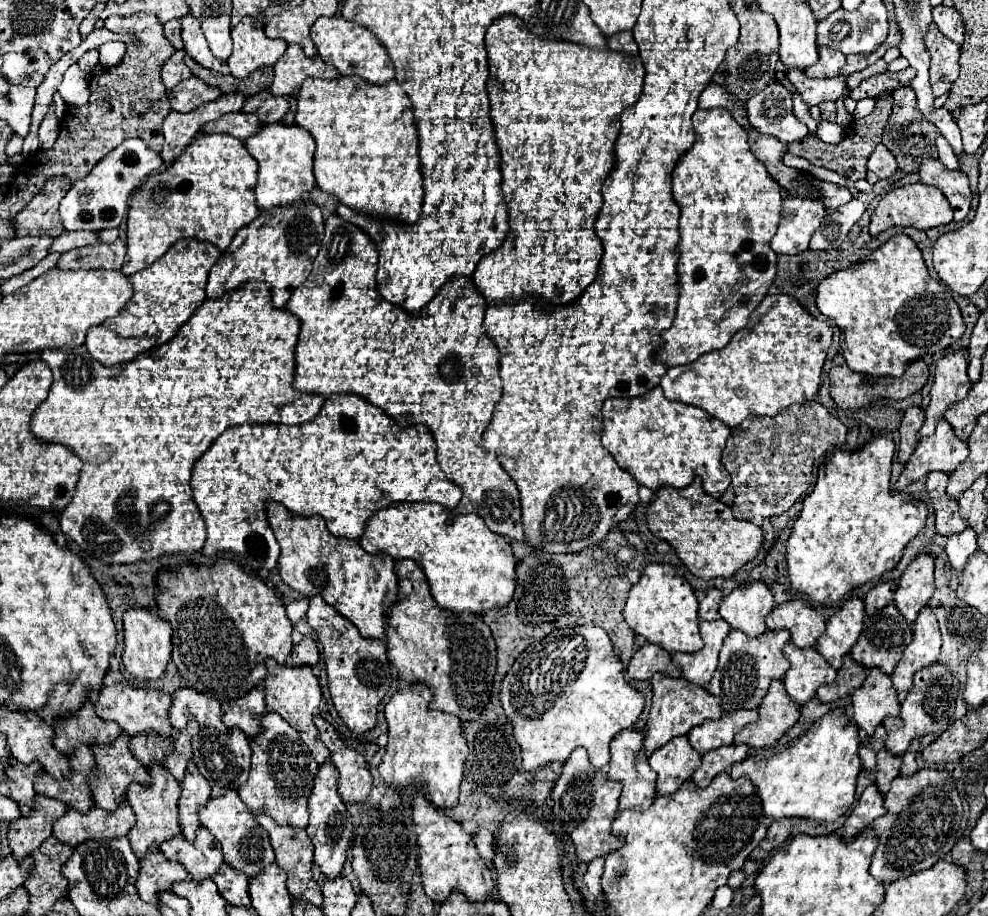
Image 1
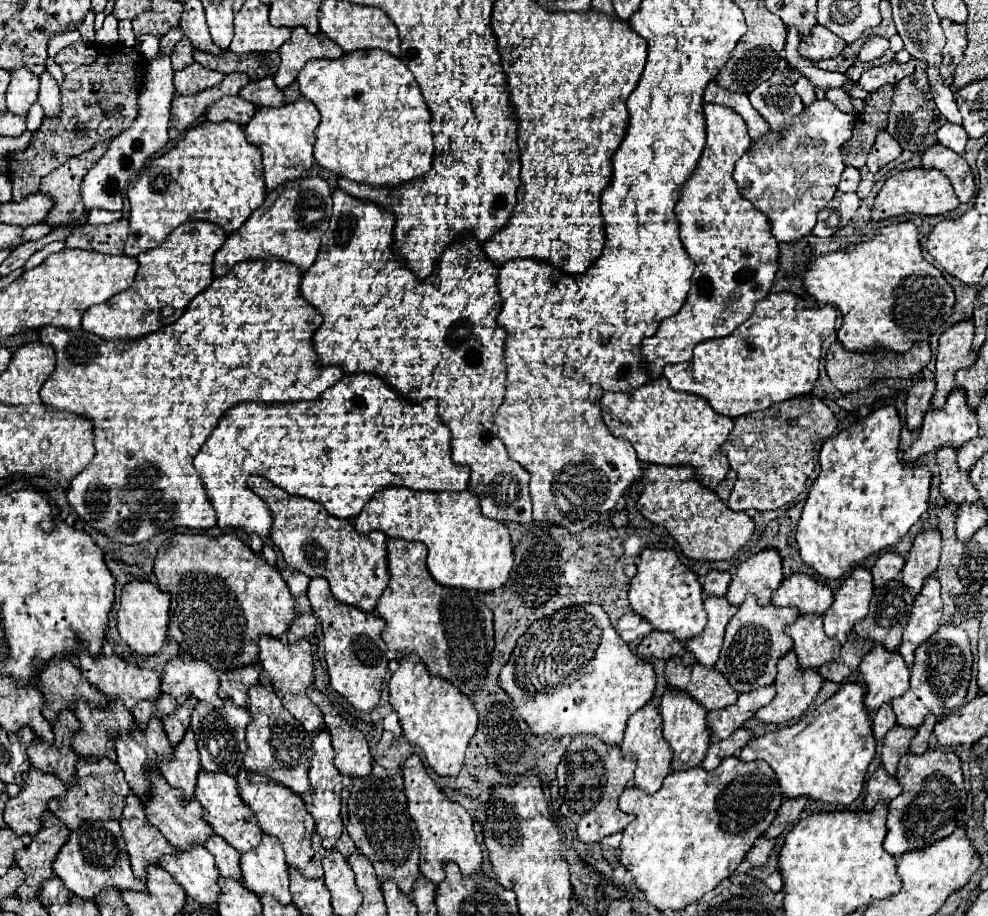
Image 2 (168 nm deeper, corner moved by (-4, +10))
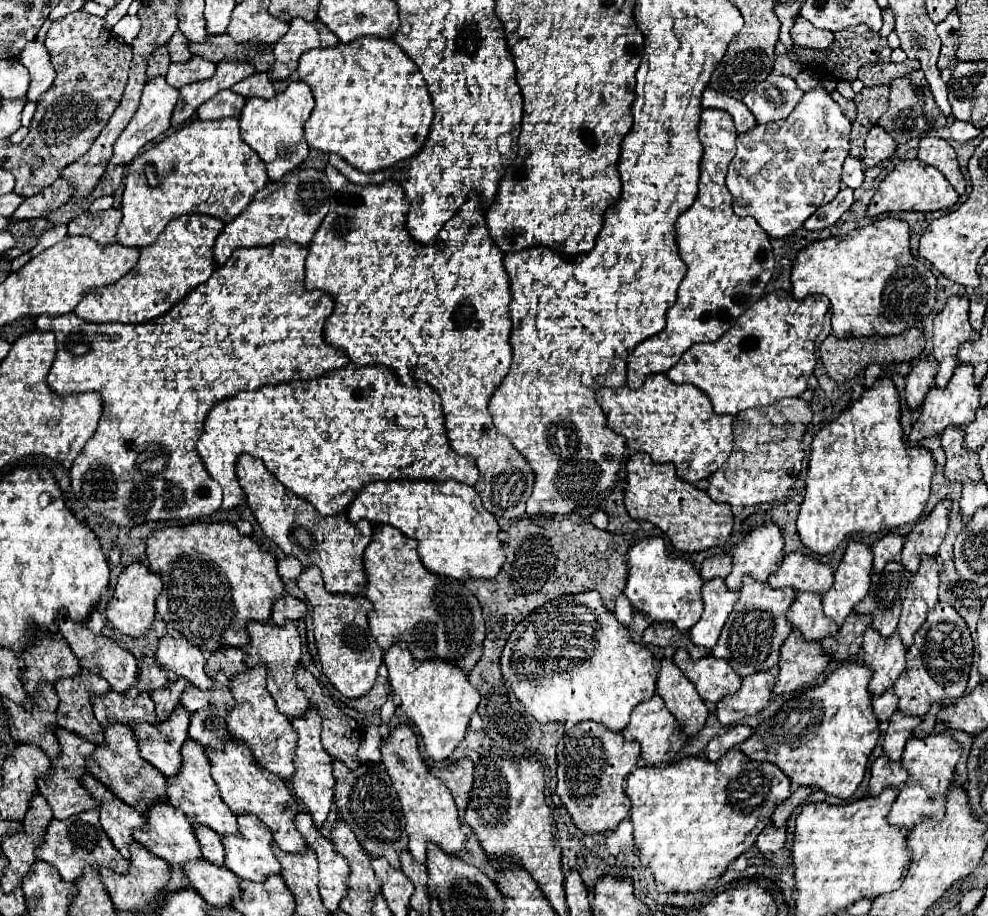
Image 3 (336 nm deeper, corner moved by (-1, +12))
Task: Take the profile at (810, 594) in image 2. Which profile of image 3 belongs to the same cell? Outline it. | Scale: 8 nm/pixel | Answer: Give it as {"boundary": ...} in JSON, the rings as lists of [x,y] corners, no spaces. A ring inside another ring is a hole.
{"boundary":[[[787,553],[781,567],[767,581],[773,589],[793,587],[795,591],[811,591],[823,595],[833,585],[833,569],[805,553]]]}

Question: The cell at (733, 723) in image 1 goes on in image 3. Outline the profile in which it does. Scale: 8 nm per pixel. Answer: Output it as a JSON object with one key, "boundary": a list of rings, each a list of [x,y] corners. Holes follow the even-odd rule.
{"boundary":[[[779,669],[757,671],[743,679],[741,689],[735,695],[727,695],[717,703],[717,717],[723,725],[735,725],[743,717],[759,713],[771,699],[773,685],[777,681]]]}

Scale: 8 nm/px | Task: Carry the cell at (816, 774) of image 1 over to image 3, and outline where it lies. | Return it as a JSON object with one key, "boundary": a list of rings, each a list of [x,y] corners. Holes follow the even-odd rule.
{"boundary":[[[847,663],[837,667],[831,675],[827,675],[827,679],[821,685],[793,693],[791,701],[785,701],[773,717],[765,719],[755,729],[755,733],[739,745],[741,751],[755,761],[769,761],[777,765],[797,785],[819,787],[829,795],[849,799],[855,793],[857,785],[863,781],[869,755],[879,739],[879,721],[873,715],[871,693],[867,691],[871,677],[873,675],[869,667],[859,663]]]}

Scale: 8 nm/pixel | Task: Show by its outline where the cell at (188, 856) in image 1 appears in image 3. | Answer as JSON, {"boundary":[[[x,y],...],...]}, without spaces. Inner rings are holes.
{"boundary":[[[109,723],[109,727],[103,733],[103,743],[99,743],[93,751],[93,755],[87,761],[87,771],[97,777],[101,783],[105,783],[119,799],[123,799],[127,805],[131,805],[135,811],[145,813],[145,809],[165,797],[167,779],[161,775],[155,767],[151,767],[145,759],[141,759],[137,741],[129,727],[121,727],[121,723]]]}

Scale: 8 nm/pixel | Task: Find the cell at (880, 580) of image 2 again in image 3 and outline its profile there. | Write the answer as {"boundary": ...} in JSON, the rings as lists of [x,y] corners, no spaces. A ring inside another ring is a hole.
{"boundary":[[[891,531],[885,537],[881,537],[879,541],[875,541],[873,543],[873,555],[875,555],[873,569],[883,571],[883,567],[889,561],[899,561],[901,549],[903,549],[903,537],[897,531]]]}

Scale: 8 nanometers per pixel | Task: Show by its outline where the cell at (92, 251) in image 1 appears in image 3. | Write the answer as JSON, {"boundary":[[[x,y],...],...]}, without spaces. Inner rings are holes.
{"boundary":[[[109,209],[99,213],[85,211],[69,223],[69,235],[87,235],[97,243],[115,243],[119,223],[121,223],[119,209]]]}

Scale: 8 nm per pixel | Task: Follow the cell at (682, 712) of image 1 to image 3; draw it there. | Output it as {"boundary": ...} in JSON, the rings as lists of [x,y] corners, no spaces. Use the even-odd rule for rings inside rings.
{"boundary":[[[677,649],[673,661],[683,675],[693,681],[705,703],[719,703],[725,695],[733,695],[741,687],[741,677],[725,663],[725,659],[707,655],[693,661],[685,649]]]}

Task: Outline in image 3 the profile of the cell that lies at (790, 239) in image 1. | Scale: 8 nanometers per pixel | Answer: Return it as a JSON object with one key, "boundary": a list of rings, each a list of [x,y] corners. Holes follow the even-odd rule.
{"boundary":[[[815,85],[807,91],[793,113],[775,123],[755,125],[747,133],[737,135],[737,155],[729,163],[727,189],[733,197],[733,211],[739,217],[753,217],[769,237],[785,237],[809,219],[817,207],[829,203],[839,193],[841,187],[841,167],[849,155],[849,131],[851,121],[841,113],[839,105],[823,89]]]}

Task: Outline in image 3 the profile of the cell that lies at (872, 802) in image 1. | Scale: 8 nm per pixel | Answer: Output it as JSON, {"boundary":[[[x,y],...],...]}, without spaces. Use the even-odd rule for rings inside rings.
{"boundary":[[[881,755],[871,765],[871,781],[869,781],[869,795],[879,795],[885,787],[899,787],[905,783],[907,771],[893,763],[887,755]]]}

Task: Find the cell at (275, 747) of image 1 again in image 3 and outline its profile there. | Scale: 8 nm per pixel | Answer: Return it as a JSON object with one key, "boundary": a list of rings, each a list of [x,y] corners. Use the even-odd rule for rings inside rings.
{"boundary":[[[257,665],[247,669],[245,673],[239,673],[231,679],[231,695],[235,699],[235,705],[231,711],[227,711],[227,729],[233,737],[249,745],[253,757],[271,773],[279,775],[285,781],[291,781],[293,777],[293,751],[295,751],[295,741],[297,735],[293,733],[291,721],[277,711],[273,697],[265,689],[265,679],[267,671],[265,667]]]}

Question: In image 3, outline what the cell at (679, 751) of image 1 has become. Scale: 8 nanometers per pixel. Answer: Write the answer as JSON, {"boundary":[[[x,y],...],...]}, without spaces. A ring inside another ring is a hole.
{"boundary":[[[663,659],[657,677],[657,695],[663,697],[667,709],[675,715],[683,731],[693,737],[705,725],[709,709],[699,697],[693,683],[681,673],[673,659]]]}

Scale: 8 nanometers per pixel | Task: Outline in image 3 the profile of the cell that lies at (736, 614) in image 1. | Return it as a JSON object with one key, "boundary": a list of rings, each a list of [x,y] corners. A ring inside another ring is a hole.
{"boundary":[[[775,521],[753,525],[741,543],[733,549],[733,569],[725,583],[729,589],[739,591],[741,579],[751,573],[757,581],[767,581],[783,559],[783,535]]]}

